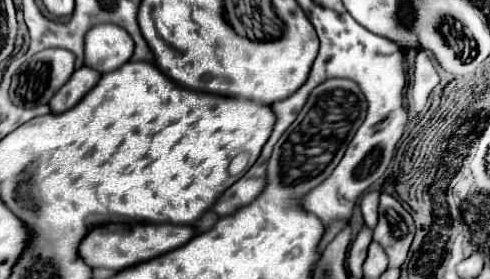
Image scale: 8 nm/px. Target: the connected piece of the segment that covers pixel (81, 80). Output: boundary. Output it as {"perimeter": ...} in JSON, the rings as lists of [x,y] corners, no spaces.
{"perimeter":[[[87,66],[75,70],[75,74],[69,78],[69,82],[55,94],[55,98],[51,98],[51,102],[49,102],[51,112],[61,114],[65,110],[71,110],[99,82],[99,78],[101,78],[101,74]]]}

